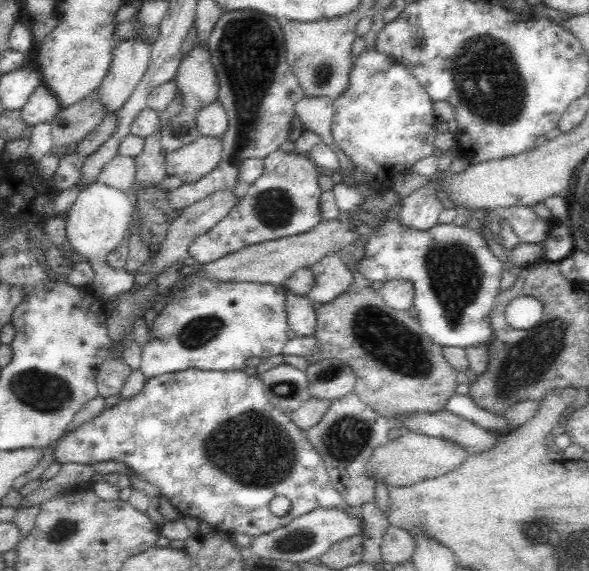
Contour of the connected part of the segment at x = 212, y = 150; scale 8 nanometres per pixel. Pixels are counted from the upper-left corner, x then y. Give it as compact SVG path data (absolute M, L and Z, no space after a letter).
M201 136L189 144L164 155L166 171L184 182L196 181L219 164L222 137Z

